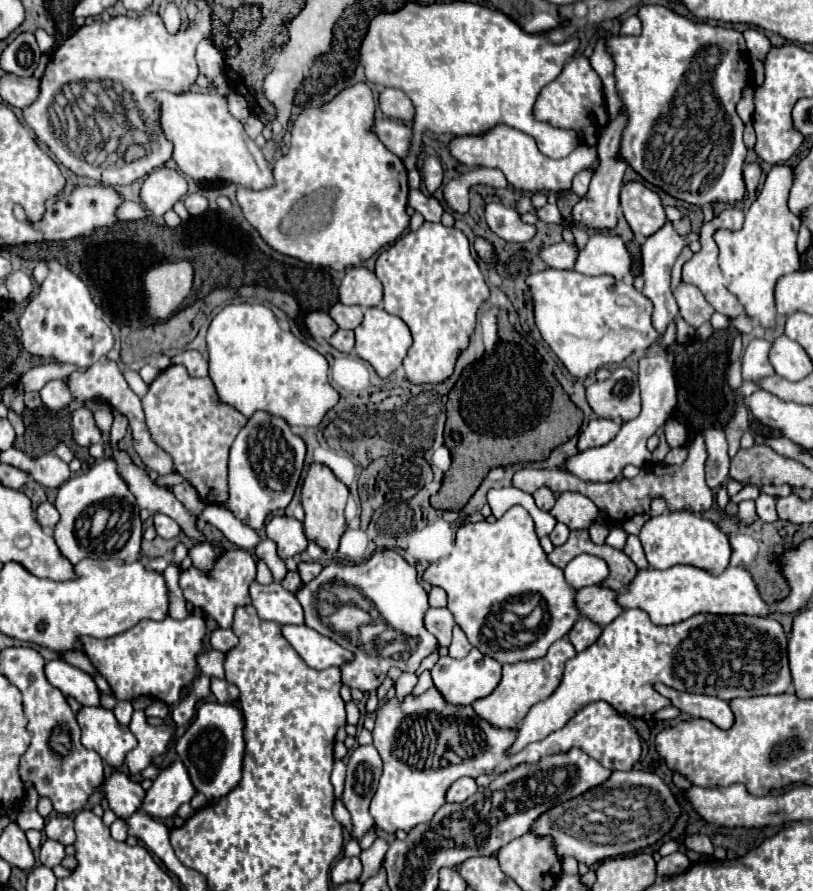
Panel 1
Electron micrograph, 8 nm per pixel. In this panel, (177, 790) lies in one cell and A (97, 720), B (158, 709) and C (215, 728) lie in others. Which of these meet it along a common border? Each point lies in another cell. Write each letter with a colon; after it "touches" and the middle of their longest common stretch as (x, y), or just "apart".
A: apart
B: apart
C: touches (187, 773)

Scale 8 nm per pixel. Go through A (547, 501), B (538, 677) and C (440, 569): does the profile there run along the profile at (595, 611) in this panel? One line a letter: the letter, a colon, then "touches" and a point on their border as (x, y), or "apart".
A: apart
B: apart
C: touches (574, 604)

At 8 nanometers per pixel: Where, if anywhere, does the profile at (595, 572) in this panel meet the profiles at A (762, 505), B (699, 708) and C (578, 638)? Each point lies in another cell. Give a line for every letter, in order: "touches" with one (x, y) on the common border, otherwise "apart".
A: apart
B: apart
C: apart

